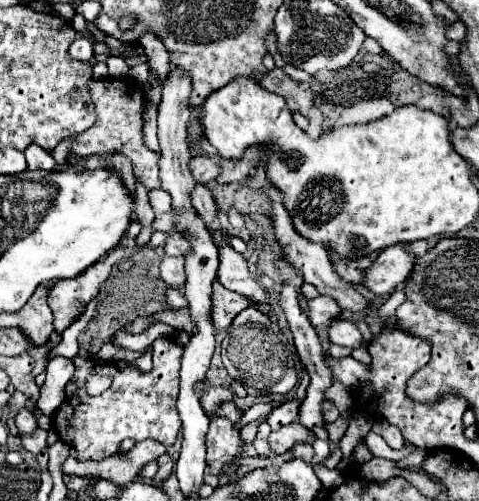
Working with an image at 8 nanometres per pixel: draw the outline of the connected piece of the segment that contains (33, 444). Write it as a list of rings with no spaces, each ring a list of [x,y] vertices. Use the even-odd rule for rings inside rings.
[[[40,429],[38,433],[34,433],[34,437],[22,437],[24,449],[30,451],[30,453],[34,453],[34,455],[38,455],[46,447],[46,435],[48,433],[44,429]]]

